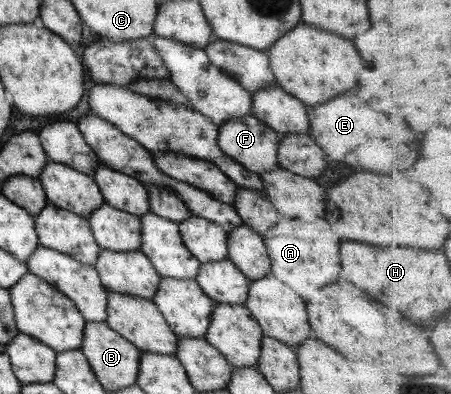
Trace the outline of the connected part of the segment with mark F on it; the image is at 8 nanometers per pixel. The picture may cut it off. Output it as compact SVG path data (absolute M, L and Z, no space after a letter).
M252 114L241 118L230 118L219 125L216 143L217 148L225 156L233 158L237 164L240 164L249 172L256 173L258 176L279 167L277 160L279 136L274 134L266 124L257 120Z

